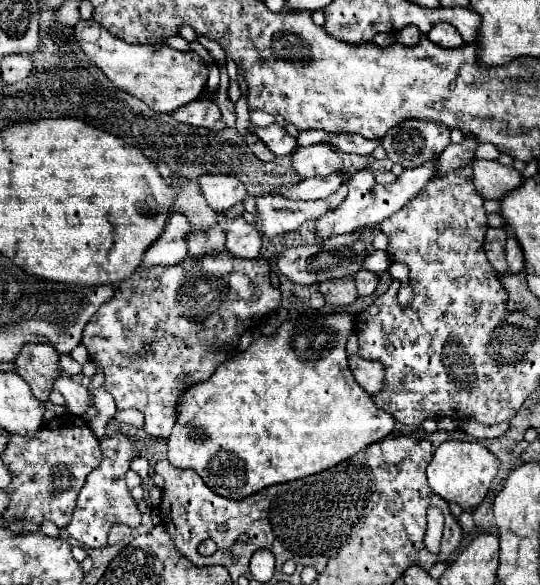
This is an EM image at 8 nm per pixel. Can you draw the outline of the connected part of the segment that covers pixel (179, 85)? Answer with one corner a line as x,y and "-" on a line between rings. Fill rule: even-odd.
76,25
76,40
82,51
104,71
104,75
122,91
138,97
156,113
172,113
182,105
196,101
208,81
208,65
198,53
184,53
166,45
132,45
110,35
99,25

